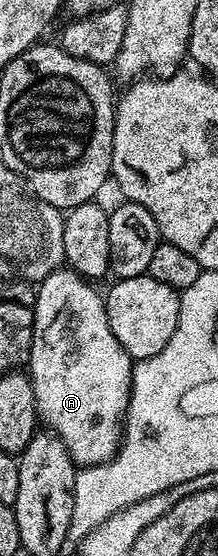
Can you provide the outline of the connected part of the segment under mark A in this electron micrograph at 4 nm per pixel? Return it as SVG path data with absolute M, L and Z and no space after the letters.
M62 266L56 272L52 272L47 279L40 281L36 285L35 291L39 298L35 302L35 310L33 311L33 341L31 342L31 350L27 361L27 375L31 386L35 390L35 402L37 403L37 415L40 423L48 431L59 437L63 442L63 446L67 446L67 454L71 454L74 464L87 468L96 464L107 463L117 452L117 447L121 445L123 421L125 419L125 411L129 405L133 366L135 363L127 354L127 350L123 350L123 346L119 346L119 338L115 338L115 334L111 334L111 326L107 322L107 310L105 309L102 293L100 291L97 293L89 284L92 283L86 277L70 270L68 267Z

